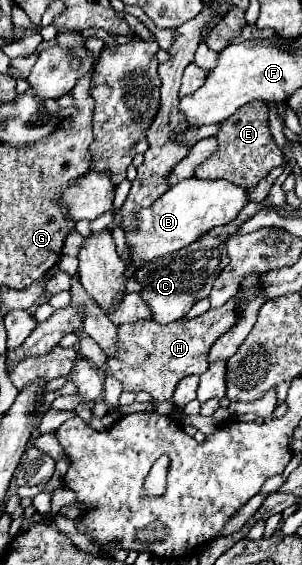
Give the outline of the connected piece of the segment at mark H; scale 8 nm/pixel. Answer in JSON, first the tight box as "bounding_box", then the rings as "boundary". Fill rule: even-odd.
{"bounding_box":[103,294,237,402],"boundary":[[[235,294],[221,308],[211,308],[197,318],[181,318],[171,324],[157,324],[155,320],[139,320],[133,324],[123,324],[117,328],[117,348],[111,358],[103,364],[103,368],[115,376],[125,392],[145,390],[155,402],[171,400],[175,392],[175,384],[191,374],[203,374],[209,368],[207,352],[213,342],[223,336],[233,324],[237,324],[237,300]]]}

